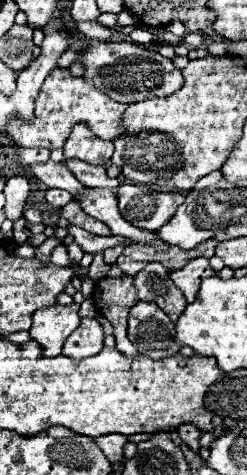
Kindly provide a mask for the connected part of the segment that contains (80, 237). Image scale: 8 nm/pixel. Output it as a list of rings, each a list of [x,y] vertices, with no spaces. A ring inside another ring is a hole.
[[[70,225],[68,227],[68,233],[74,237],[74,241],[86,251],[86,253],[98,253],[98,251],[104,251],[104,249],[108,249],[108,247],[116,247],[116,245],[128,245],[128,243],[124,243],[124,239],[116,239],[114,235],[110,235],[110,237],[98,237],[98,235],[92,235],[92,233],[88,233],[88,231],[84,231],[84,229],[80,229],[80,227],[76,227],[76,225]]]

